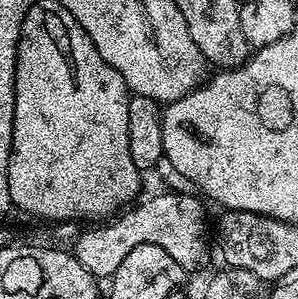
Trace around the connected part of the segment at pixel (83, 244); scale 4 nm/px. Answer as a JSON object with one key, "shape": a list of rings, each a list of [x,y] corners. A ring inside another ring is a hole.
{"shape":[[[161,193],[158,197],[147,198],[145,202],[142,200],[126,208],[120,215],[114,216],[108,223],[85,227],[89,229],[82,228],[71,242],[71,252],[79,259],[79,263],[83,263],[83,267],[87,267],[87,271],[91,271],[93,277],[112,279],[115,271],[119,271],[119,263],[123,263],[123,259],[127,259],[127,254],[135,251],[135,247],[158,245],[163,247],[163,251],[167,251],[167,255],[171,255],[171,259],[175,259],[175,263],[179,263],[179,267],[183,267],[186,273],[196,274],[196,269],[201,269],[208,263],[209,241],[211,245],[211,225],[210,222],[209,225],[205,222],[205,209],[201,206],[202,198],[197,197],[192,197],[189,193]]]}

